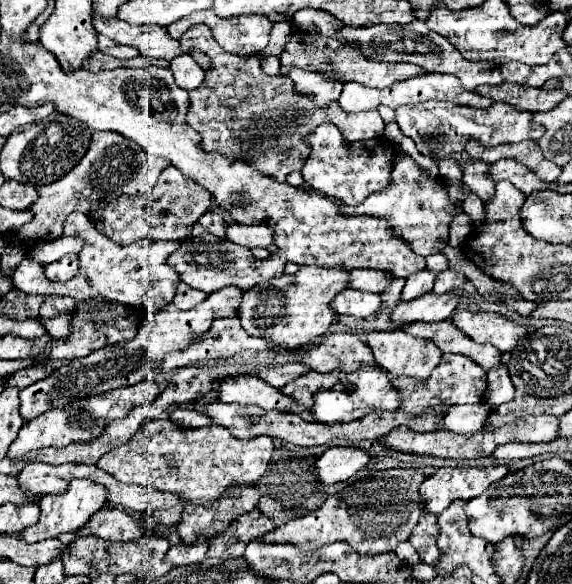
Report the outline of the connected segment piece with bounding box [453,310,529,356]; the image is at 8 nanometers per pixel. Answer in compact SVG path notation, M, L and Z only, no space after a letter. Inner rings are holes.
M457 310L453 314L453 324L461 328L471 340L479 344L493 344L507 356L519 338L527 336L527 328L513 322L511 318L495 312L471 312L471 310Z

